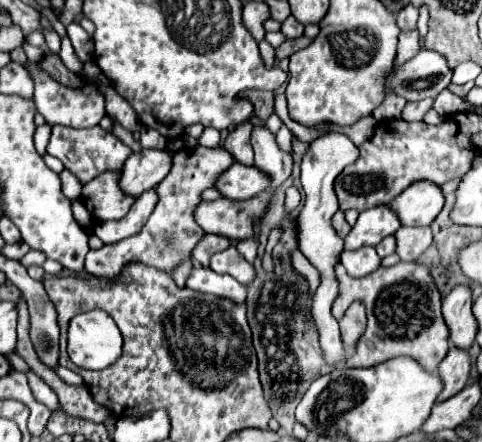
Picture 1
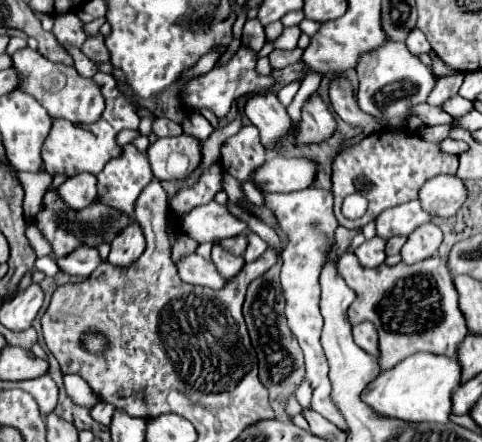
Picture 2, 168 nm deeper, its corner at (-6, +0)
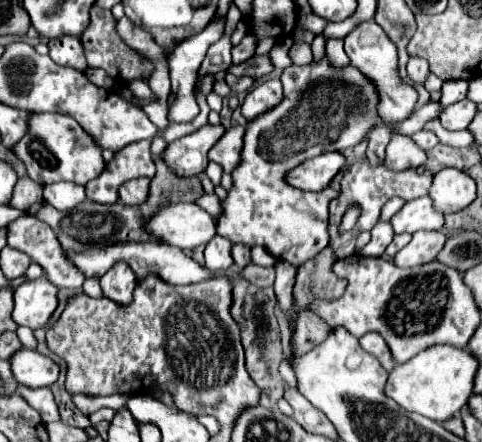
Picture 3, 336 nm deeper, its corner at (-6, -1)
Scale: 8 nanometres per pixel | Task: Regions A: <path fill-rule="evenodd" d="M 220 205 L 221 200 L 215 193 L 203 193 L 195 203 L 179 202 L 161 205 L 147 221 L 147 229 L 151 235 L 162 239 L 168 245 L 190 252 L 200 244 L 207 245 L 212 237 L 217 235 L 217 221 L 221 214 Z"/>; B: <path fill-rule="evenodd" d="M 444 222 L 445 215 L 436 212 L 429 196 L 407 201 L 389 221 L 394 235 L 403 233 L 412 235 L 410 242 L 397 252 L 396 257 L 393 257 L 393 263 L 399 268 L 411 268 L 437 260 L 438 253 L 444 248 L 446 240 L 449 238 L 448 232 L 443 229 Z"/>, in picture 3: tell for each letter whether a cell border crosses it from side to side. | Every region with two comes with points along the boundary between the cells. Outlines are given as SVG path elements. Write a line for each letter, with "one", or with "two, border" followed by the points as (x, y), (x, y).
A: two, border (195, 203), (200, 205), (216, 221)
B: two, border (443, 230), (420, 229), (412, 235)

